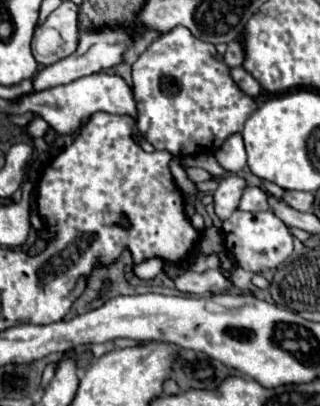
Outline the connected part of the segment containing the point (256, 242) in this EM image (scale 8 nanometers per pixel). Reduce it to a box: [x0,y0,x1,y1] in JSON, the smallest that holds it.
[222,211,294,273]

